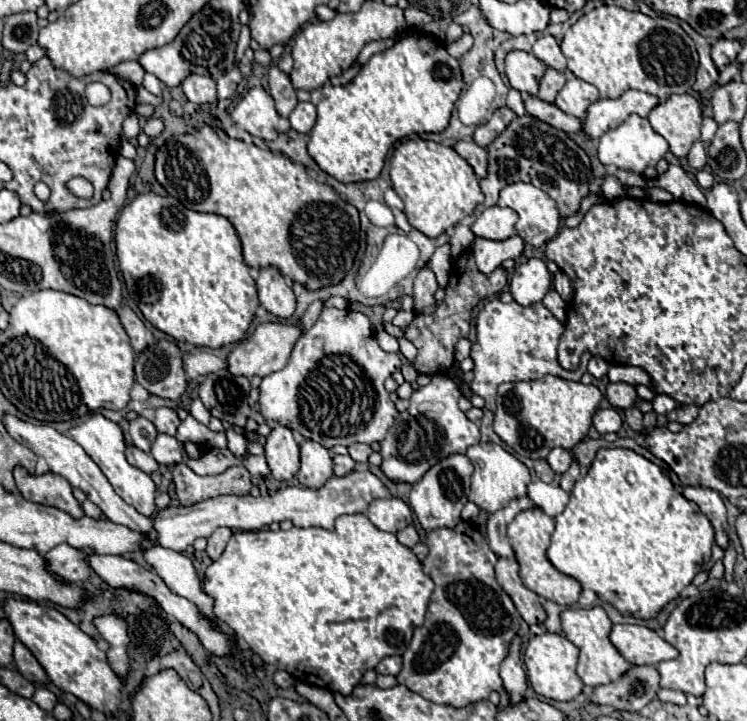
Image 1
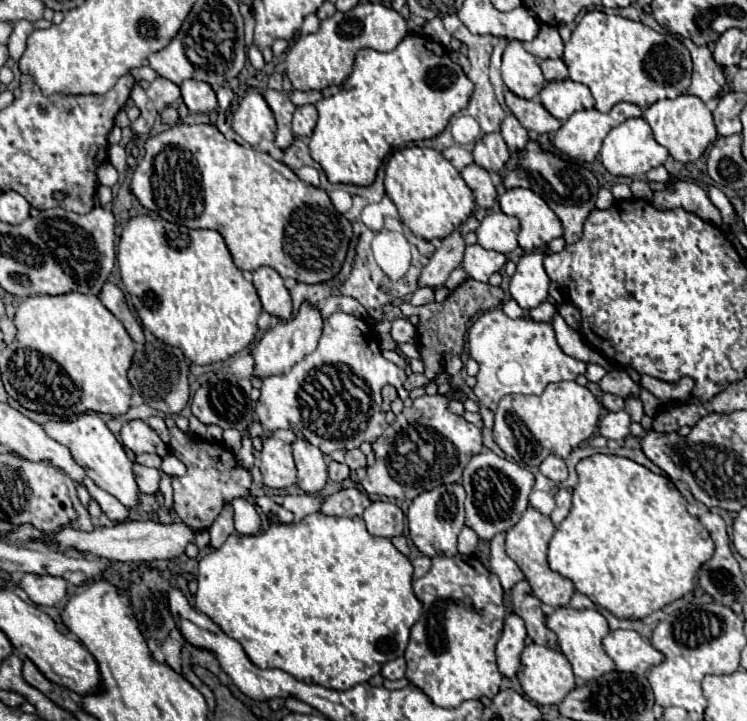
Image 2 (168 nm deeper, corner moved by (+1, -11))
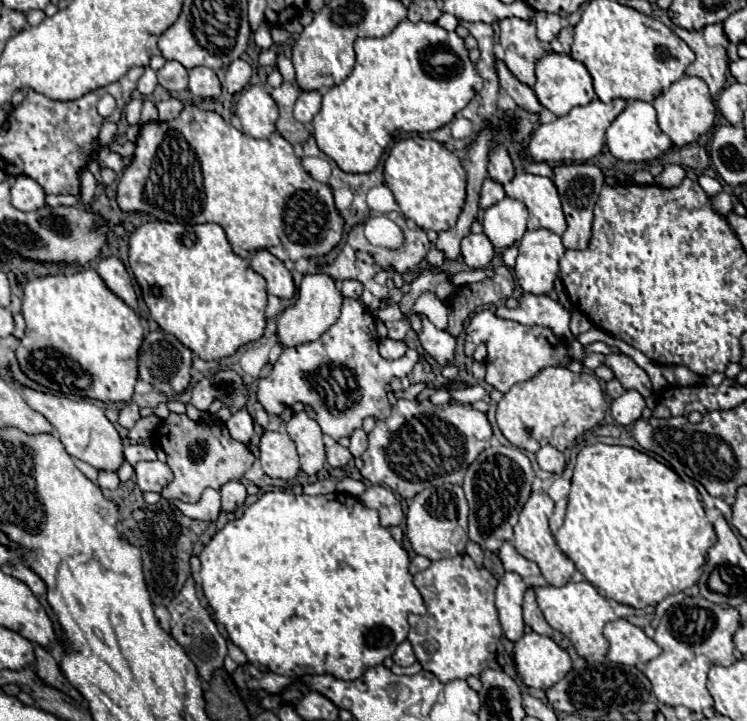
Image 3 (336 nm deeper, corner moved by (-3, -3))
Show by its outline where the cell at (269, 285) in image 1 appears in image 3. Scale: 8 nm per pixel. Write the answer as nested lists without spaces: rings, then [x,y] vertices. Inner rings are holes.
[[[268,251],[254,253],[254,257],[250,259],[250,267],[266,279],[266,287],[268,287],[270,295],[276,295],[280,299],[294,297],[292,273],[272,253],[268,253]]]

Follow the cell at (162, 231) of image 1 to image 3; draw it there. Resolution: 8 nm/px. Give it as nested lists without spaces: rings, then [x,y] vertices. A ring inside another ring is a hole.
[[[148,221],[130,235],[128,249],[130,269],[142,289],[142,297],[150,309],[152,319],[160,325],[160,329],[180,339],[180,343],[192,349],[200,359],[212,361],[234,355],[240,345],[258,341],[262,337],[266,325],[266,281],[250,267],[246,259],[234,255],[220,225],[180,225],[166,221]]]

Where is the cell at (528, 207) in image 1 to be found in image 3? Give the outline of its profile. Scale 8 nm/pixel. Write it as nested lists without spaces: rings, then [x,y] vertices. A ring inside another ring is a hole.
[[[518,173],[510,183],[504,185],[508,197],[522,201],[528,207],[528,229],[548,229],[556,235],[566,231],[566,219],[562,213],[560,197],[554,183],[548,177],[530,173]]]

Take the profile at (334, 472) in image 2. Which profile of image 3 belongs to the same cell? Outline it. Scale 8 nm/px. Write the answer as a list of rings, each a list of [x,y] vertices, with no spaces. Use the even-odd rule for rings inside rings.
[[[332,445],[332,447],[328,447],[326,449],[326,455],[328,455],[328,463],[332,465],[332,467],[344,467],[344,465],[348,465],[348,461],[352,459],[352,453],[346,449],[346,447],[342,447],[342,445]]]

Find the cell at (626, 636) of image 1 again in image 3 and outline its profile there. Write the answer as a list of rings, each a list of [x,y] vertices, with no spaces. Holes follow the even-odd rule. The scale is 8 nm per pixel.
[[[626,619],[612,621],[604,627],[604,637],[610,643],[608,659],[622,665],[640,665],[648,663],[660,655],[660,647],[636,625]]]

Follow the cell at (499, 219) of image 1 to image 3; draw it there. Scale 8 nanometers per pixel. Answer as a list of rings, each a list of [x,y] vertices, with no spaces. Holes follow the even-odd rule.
[[[504,197],[500,203],[486,209],[482,219],[484,235],[496,249],[512,247],[514,243],[520,243],[526,233],[526,219],[528,211],[524,203]]]

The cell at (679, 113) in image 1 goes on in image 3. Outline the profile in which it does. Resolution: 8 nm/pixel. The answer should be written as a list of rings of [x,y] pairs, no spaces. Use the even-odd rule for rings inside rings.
[[[684,75],[680,81],[672,83],[668,91],[660,93],[654,99],[654,109],[658,113],[658,123],[660,129],[672,139],[672,143],[676,147],[684,147],[690,143],[696,143],[712,125],[714,125],[714,117],[716,117],[716,107],[712,103],[708,85],[702,79],[696,77],[688,77]]]

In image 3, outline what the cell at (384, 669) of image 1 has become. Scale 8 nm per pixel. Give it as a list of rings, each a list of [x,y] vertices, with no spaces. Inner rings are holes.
[[[408,641],[400,643],[400,647],[398,647],[398,649],[394,651],[394,655],[392,655],[392,661],[394,661],[396,665],[400,665],[400,667],[408,667],[408,665],[412,665],[412,663],[416,661],[416,657],[414,657],[412,647],[410,647]]]

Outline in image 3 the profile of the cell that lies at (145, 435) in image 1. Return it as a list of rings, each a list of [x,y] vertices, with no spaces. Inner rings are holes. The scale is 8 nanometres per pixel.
[[[128,403],[128,405],[120,411],[118,423],[120,423],[122,427],[126,427],[126,429],[132,429],[138,419],[140,419],[140,407],[138,407],[136,403]]]

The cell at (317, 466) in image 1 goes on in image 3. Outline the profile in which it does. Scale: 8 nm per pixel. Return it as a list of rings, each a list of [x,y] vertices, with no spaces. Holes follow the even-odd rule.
[[[302,411],[288,419],[286,431],[298,447],[300,469],[310,477],[316,475],[326,463],[326,451],[324,451],[322,431],[320,431],[318,423]]]

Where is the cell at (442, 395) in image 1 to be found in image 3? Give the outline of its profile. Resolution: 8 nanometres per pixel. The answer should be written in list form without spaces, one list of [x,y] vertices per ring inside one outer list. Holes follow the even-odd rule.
[[[398,399],[392,415],[376,421],[374,431],[368,435],[370,445],[362,455],[364,467],[360,473],[370,483],[388,485],[404,499],[412,499],[426,487],[438,487],[442,483],[462,485],[466,469],[490,445],[490,437],[492,427],[486,415],[472,405],[458,401],[434,405],[430,399]]]

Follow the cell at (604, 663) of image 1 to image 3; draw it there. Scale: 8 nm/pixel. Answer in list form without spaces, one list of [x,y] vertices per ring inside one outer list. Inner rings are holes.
[[[570,581],[564,587],[546,585],[542,589],[534,587],[534,591],[536,591],[538,607],[542,609],[548,625],[554,627],[556,631],[560,631],[562,635],[566,635],[574,643],[574,649],[580,657],[588,659],[592,655],[608,653],[608,641],[604,639],[602,629],[608,621],[614,621],[618,617],[616,617],[614,609],[610,607],[610,601],[606,597],[602,597],[596,587],[592,587],[588,581],[582,581],[582,583]]]

